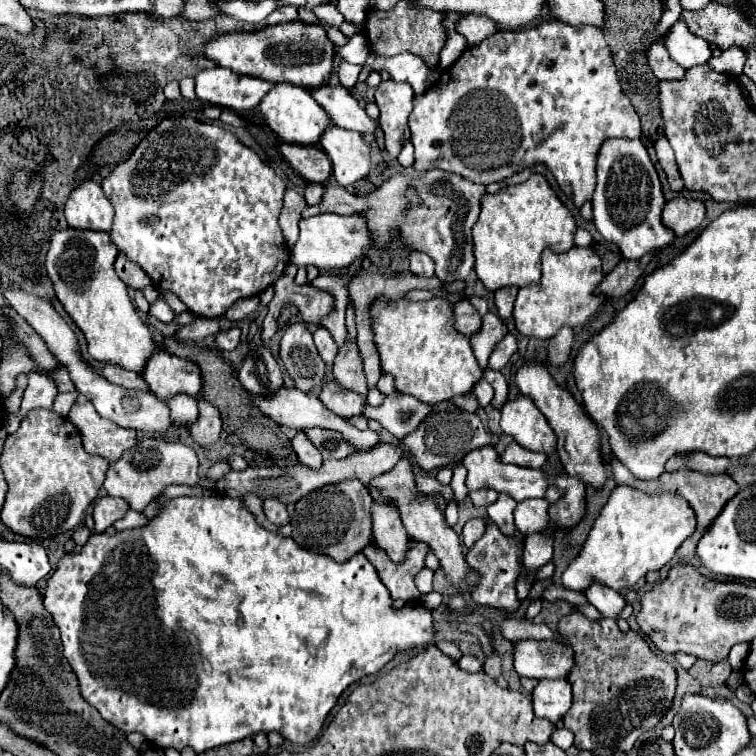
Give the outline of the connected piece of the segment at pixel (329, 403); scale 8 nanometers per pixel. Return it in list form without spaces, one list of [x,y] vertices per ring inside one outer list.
[[[337,381],[323,385],[321,401],[329,411],[333,411],[345,419],[363,415],[365,405],[367,405],[365,397],[361,397],[359,393],[353,393],[351,389],[343,389],[341,385],[337,385]]]

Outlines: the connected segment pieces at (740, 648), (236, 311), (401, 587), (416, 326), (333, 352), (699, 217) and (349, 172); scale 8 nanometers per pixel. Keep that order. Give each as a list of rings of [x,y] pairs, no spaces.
[[[739,643],[739,645],[735,645],[735,647],[729,651],[727,661],[729,661],[729,665],[731,665],[733,670],[740,670],[743,668],[747,653],[749,653],[749,645],[747,645],[747,643]]]
[[[259,297],[239,299],[239,301],[225,313],[225,317],[227,317],[229,321],[241,321],[241,319],[253,315],[253,313],[257,311],[257,307],[259,307]]]
[[[411,541],[407,551],[405,551],[405,559],[401,563],[393,563],[387,557],[387,553],[381,547],[377,547],[375,543],[369,543],[363,549],[363,555],[377,569],[379,579],[389,589],[391,597],[393,599],[403,599],[405,603],[419,599],[419,591],[417,591],[413,579],[425,567],[427,553],[429,553],[427,545]]]
[[[379,299],[371,313],[375,319],[375,345],[381,357],[381,369],[393,375],[397,391],[435,405],[469,393],[481,379],[481,367],[471,351],[469,337],[453,327],[451,305],[447,301],[429,299],[409,303],[397,299],[385,303]]]
[[[319,327],[315,333],[313,333],[313,341],[315,341],[315,347],[321,355],[321,359],[331,365],[333,359],[337,357],[337,345],[333,341],[333,335],[325,329],[325,327]]]
[[[675,197],[667,201],[663,209],[663,225],[667,225],[677,237],[683,237],[685,233],[697,229],[705,217],[707,217],[705,203],[697,199]]]
[[[329,125],[319,139],[319,145],[329,155],[333,175],[341,187],[353,185],[369,173],[369,145],[363,141],[361,133]]]

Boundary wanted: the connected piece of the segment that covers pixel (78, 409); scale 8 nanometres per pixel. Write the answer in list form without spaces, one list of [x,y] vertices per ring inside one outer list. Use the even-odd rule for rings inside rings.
[[[83,395],[77,397],[67,419],[79,429],[85,451],[99,455],[109,463],[119,461],[123,451],[135,445],[135,429],[123,429],[113,421],[103,419]]]

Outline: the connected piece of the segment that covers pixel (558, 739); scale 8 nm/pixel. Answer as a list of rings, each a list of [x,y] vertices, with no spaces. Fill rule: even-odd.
[[[553,729],[553,733],[551,733],[551,741],[557,745],[557,747],[561,747],[561,749],[569,749],[571,745],[573,745],[573,733],[569,731],[569,729]]]

